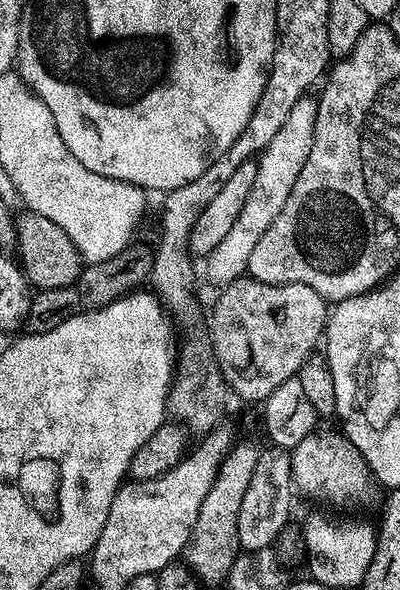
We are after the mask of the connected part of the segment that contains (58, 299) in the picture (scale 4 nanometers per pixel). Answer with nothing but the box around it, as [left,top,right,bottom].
[25,247,151,333]

